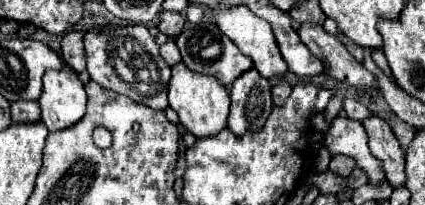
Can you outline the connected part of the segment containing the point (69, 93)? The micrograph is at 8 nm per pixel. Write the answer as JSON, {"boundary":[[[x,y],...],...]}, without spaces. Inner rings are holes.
{"boundary":[[[70,66],[60,70],[48,70],[42,78],[42,122],[50,132],[68,128],[76,124],[86,112],[86,92],[84,84],[78,78],[78,72]]]}

